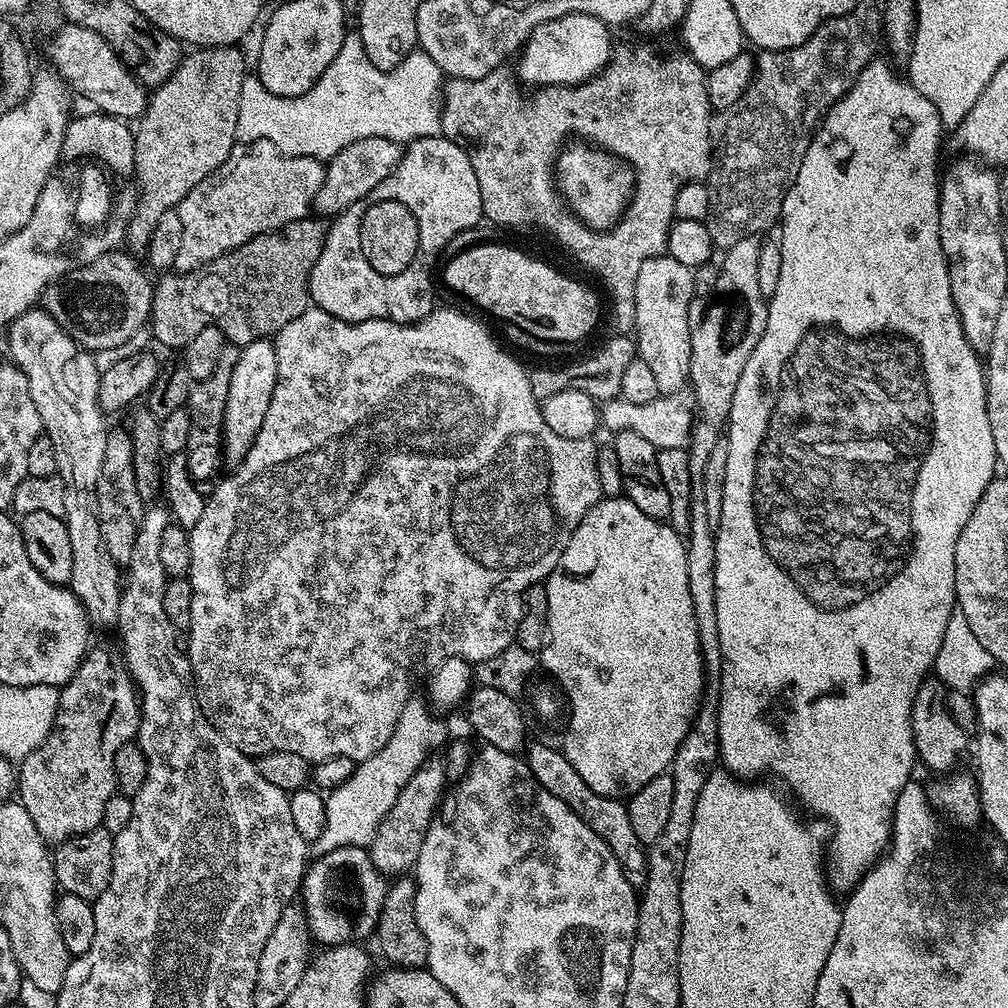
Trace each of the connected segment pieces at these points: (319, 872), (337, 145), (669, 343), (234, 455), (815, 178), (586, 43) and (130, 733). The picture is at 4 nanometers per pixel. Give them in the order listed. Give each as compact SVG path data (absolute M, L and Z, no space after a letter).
M342 846L315 857L307 865L302 885L309 937L320 946L364 942L368 935L375 933L388 886L389 881L374 866L367 847Z
M348 34L337 57L326 67L315 86L302 96L304 100L280 97L271 93L256 74L245 75L238 106L237 141L241 144L255 140L274 142L274 146L278 146L285 156L291 156L293 152L312 152L310 158L327 162L338 154L338 150L350 146L350 142L358 142L358 138L390 138L411 142L418 138L441 135L442 73L438 62L434 62L430 54L419 50L412 52L394 70L384 72L368 61L360 35Z
M670 255L655 256L638 270L636 292L637 318L634 329L634 343L639 359L650 366L654 378L658 381L658 390L662 394L673 391L675 384L689 383L690 370L690 322L688 307L694 299L692 286L693 269L682 266Z
M271 339L255 340L243 345L238 362L230 374L230 394L226 396L226 414L224 415L222 437L222 460L229 469L234 469L246 458L252 448L258 430L266 419L266 410L270 410L270 398L274 398L274 382L278 382L278 354Z
M874 58L874 59L873 59L873 60L872 60L872 61L871 61L871 62L870 62L870 63L868 63L868 64L867 64L867 65L866 65L866 67L864 67L864 69L863 69L863 70L862 70L862 74L861 74L861 75L860 75L860 76L859 76L859 77L858 77L858 78L857 78L857 80L856 80L856 83L855 83L855 84L853 84L853 85L852 85L852 89L850 89L850 90L849 90L849 91L848 91L848 92L847 92L847 94L845 94L845 96L844 96L844 97L842 97L842 99L840 99L840 101L838 101L838 102L837 102L837 104L836 104L836 105L834 105L834 106L833 106L833 108L830 108L830 109L828 109L828 111L827 111L827 113L826 113L826 115L825 115L825 116L824 116L824 117L823 117L823 119L821 119L821 121L820 121L820 123L819 123L819 125L818 125L818 127L817 127L817 129L816 129L816 131L815 131L815 133L814 133L814 135L813 135L813 137L812 137L812 141L811 141L811 142L810 142L810 146L809 146L809 147L808 147L808 149L807 149L807 150L806 150L806 158L804 158L804 159L803 159L803 160L802 160L802 166L801 166L801 167L800 167L800 169L799 169L799 170L798 170L798 178L797 178L797 179L796 179L796 181L795 181L795 182L794 182L794 186L790 186L790 190L789 190L789 191L788 191L788 193L787 193L787 194L786 194L786 198L785 198L785 199L784 199L784 205L783 205L783 206L782 206L782 210L781 210L781 211L780 211L780 218L779 218L779 221L778 221L778 229L779 229L779 228L780 228L780 241L778 241L778 247L779 247L779 249L780 249L780 257L781 257L781 258L782 258L782 274L778 274L778 287L777 287L777 289L775 289L775 290L774 290L774 294L773 294L773 295L772 295L772 296L769 296L769 297L767 297L767 301L768 301L768 317L767 317L767 318L766 318L766 330L765 330L765 331L764 331L764 333L763 333L763 334L762 334L762 338L761 338L761 339L760 339L760 341L759 341L759 342L758 342L758 346L754 346L754 354L750 354L750 362L746 362L746 370L742 370L742 378L738 378L738 386L737 386L737 387L736 387L736 389L735 389L735 390L734 390L734 394L733 394L733 395L732 395L732 405L731 405L731 406L730 406L730 414L729 414L729 415L728 415L728 422L727 422L727 425L726 425L726 439L727 439L727 440L728 440L728 442L729 442L729 454L728 454L728 455L727 455L727 467L726 467L726 482L725 482L725 490L723 490L723 492L722 492L722 514L721 514L721 522L720 522L720 525L719 525L719 526L718 526L718 528L717 528L717 529L716 529L716 531L715 531L715 533L716 533L716 561L715 561L715 562L714 562L714 586L715 586L715 587L716 587L716 609L717 609L717 610L718 610L718 638L719 638L719 639L720 639L720 645L721 645L721 646L722 646L722 670L721 670L721 671L720 671L720 712L719 712L719 714L718 714L718 738L719 738L719 739L720 739L720 759L719 759L719 763L720 763L720 764L721 764L721 765L723 765L723 767L724 767L724 768L725 768L725 769L727 769L727 771L729 771L729 772L731 772L731 773L732 773L732 775L734 775L734 776L739 776L739 777L740 777L740 779L741 779L741 780L744 780L744 781L747 781L747 782L752 782L752 781L755 781L755 780L756 780L756 779L757 779L757 778L772 778L772 777L768 777L768 776L777 776L777 778L778 778L778 779L780 779L780 780L781 780L781 782L782 782L782 783L784 783L784 784L789 784L789 786L790 786L790 787L792 787L792 792L793 792L793 794L794 794L794 795L796 795L796 796L797 796L797 798L798 798L798 799L800 799L800 800L801 800L801 802L802 802L802 803L804 803L804 808L805 808L805 810L806 810L806 811L808 811L808 812L813 812L813 814L814 814L814 815L816 815L816 816L813 816L813 817L816 817L816 818L819 818L819 819L820 819L820 820L821 820L821 821L824 821L824 822L827 822L827 823L828 823L828 824L829 824L829 825L830 825L830 839L829 839L829 841L828 841L828 843L827 843L827 845L826 845L826 879L827 879L827 881L828 881L828 883L829 883L829 885L831 885L831 887L832 887L832 888L833 888L833 889L836 889L836 890L839 890L839 888L845 888L845 890L851 890L851 889L853 889L853 888L855 888L855 887L856 887L856 885L857 885L857 884L859 884L859 883L860 883L860 880L861 880L861 877L862 877L862 876L864 876L864 874L865 874L865 873L868 873L868 872L869 872L869 871L871 871L871 869L872 869L872 866L873 866L873 864L875 864L875 863L876 863L876 861L877 861L877 860L879 860L879 859L880 859L880 857L881 857L881 856L883 856L883 855L884 855L884 853L885 853L885 852L887 852L887 850L888 850L888 845L889 845L889 844L891 844L891 843L892 843L892 815L893 815L893 814L894 814L894 806L895 806L895 805L896 805L896 803L897 803L897 802L898 802L898 794L902 794L902 790L903 790L903 789L904 789L904 787L905 787L905 786L906 786L906 785L908 785L908 783L910 783L910 781L911 781L911 780L912 780L912 779L913 779L913 776L912 776L912 767L914 767L914 766L915 766L915 765L916 765L916 766L917 766L917 764L918 764L918 757L917 757L917 753L916 753L916 748L915 748L915 742L914 742L914 738L913 738L913 737L912 737L912 730L911 730L911 712L912 712L912 707L913 707L913 706L914 706L914 702L915 702L915 696L916 696L916 695L917 695L917 694L918 694L918 692L919 692L919 688L920 688L920 687L921 687L921 686L923 686L923 685L924 685L924 683L926 683L926 681L927 681L927 680L928 680L928 679L929 679L929 676L930 676L930 673L931 673L931 672L932 672L932 671L933 671L933 668L934 668L934 665L935 665L935 662L936 662L936 659L937 659L937 658L938 658L938 646L942 646L942 638L943 638L943 637L944 637L944 635L945 635L945 634L946 634L946 626L947 626L947 625L948 625L948 623L949 623L949 622L950 622L950 618L951 618L951 617L952 617L952 613L953 613L953 611L954 611L954 609L955 609L955 608L956 608L956 587L955 587L955 586L954 586L954 546L958 546L958 534L962 534L962 526L966 526L966 522L967 522L967 521L968 521L968 519L969 519L969 518L970 518L970 514L971 514L971 513L972 513L972 511L973 511L973 510L974 510L974 506L978 506L978 502L979 502L979 501L980 501L980 499L981 499L981 498L982 498L982 494L983 494L983 493L984 493L984 491L985 491L985 490L986 490L986 486L987 486L987 485L988 485L988 484L989 484L989 483L990 483L990 481L992 481L992 479L994 479L994 477L995 477L995 476L996 476L996 475L997 475L997 472L998 472L998 461L997 461L997 458L996 458L996 451L995 451L995 450L994 450L994 434L990 434L990 418L989 418L989 417L988 417L988 411L987 411L987 410L986 410L986 382L985 382L985 381L984 381L984 364L983 364L983 363L982 363L982 360L981 360L981 357L980 357L980 360L979 360L979 358L978 358L978 357L976 357L976 356L979 356L979 355L978 355L978 352L977 352L977 349L975 349L975 348L973 348L973 346L972 346L972 343L971 343L971 342L969 342L969 340L968 340L968 339L967 339L967 338L966 338L966 330L962 330L962 318L961 318L961 317L960 317L960 315L959 315L959 314L958 314L958 310L957 310L957 309L956 309L956 306L955 306L955 304L954 304L954 294L953 294L953 293L952 293L952 291L951 291L951 290L950 290L950 270L949 270L949 269L948 269L948 259L947 259L947 258L946 258L946 254L945 254L945 253L944 253L944 251L943 251L943 250L942 250L942 242L941 242L941 241L940 241L940 182L941 182L941 179L942 179L942 172L941 172L941 168L940 168L940 135L942 135L942 129L941 129L941 126L940 126L940 119L939 119L939 118L938 118L938 110L934 110L934 102L930 102L930 98L922 98L922 94L918 94L918 90L917 90L917 89L916 89L916 88L915 88L915 86L914 86L914 85L913 85L913 84L912 84L912 83L910 83L910 82L909 82L909 81L908 81L908 80L907 80L907 79L905 79L905 77L904 77L904 76L903 76L903 75L900 75L900 76L901 76L901 77L900 77L900 76L895 76L895 74L894 74L894 73L892 73L892 68L891 68L891 66L890 66L890 65L888 65L888 64L887 64L887 62L886 62L886 61L884 61L884 60L880 60L880 59L881 59L881 58Z
M570 14L562 18L554 18L542 26L538 26L528 35L528 42L519 53L520 72L518 76L525 85L578 85L593 76L600 74L609 65L614 51L609 25L603 24L598 18L586 14Z
M93 647L85 655L83 662L78 666L78 670L70 678L70 682L60 688L60 701L58 702L58 710L56 711L56 717L52 723L50 734L22 761L18 768L19 803L23 804L24 809L30 814L30 818L34 818L34 826L38 830L40 837L52 846L59 846L64 841L71 839L72 836L81 836L87 832L93 832L95 828L103 825L106 804L118 792L116 775L114 774L114 757L117 756L118 750L122 750L122 746L131 744L136 740L136 732L140 728L140 698L136 690L136 683L132 680L132 675L128 672L128 665L125 664L123 655L119 651L111 652L108 648L95 648Z

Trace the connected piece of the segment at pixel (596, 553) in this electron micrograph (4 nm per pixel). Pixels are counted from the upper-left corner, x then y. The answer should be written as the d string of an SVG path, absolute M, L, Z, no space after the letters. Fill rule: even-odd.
M621 494L601 498L593 508L578 522L570 542L566 542L566 550L562 550L562 558L558 558L558 566L549 574L546 581L548 589L548 643L542 653L542 668L547 675L563 689L563 695L570 705L572 717L568 720L568 732L563 733L562 751L564 757L578 770L578 775L594 794L608 796L612 800L631 798L650 778L665 775L672 767L674 754L678 754L678 746L682 746L682 738L690 730L700 711L700 702L706 687L704 659L700 653L698 626L694 618L694 602L690 602L690 585L686 578L686 540L679 536L671 523L650 518L650 514L642 514L634 502Z

